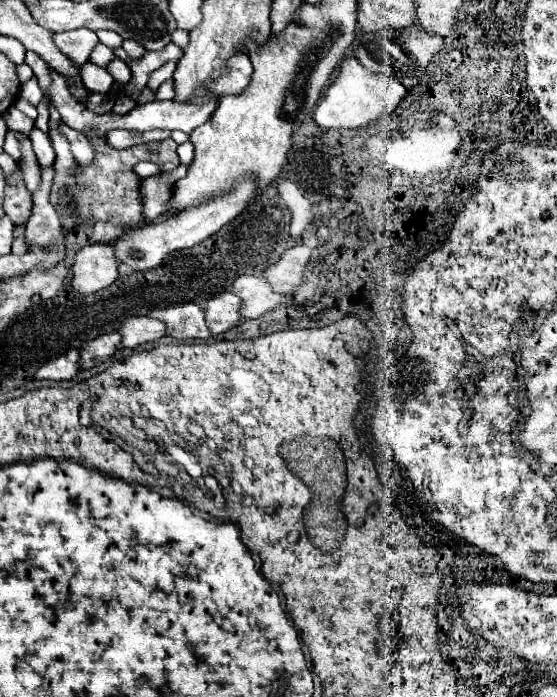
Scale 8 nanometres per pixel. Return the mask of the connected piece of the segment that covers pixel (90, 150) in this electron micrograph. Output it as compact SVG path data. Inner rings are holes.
M60 125L60 133L70 141L70 149L72 149L78 165L90 165L94 161L96 147L82 133L76 133L74 129L70 129L66 125Z

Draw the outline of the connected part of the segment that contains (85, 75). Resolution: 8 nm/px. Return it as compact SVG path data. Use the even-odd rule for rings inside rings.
M92 61L82 65L82 81L84 85L88 85L90 91L98 91L98 93L108 93L112 85L110 73Z

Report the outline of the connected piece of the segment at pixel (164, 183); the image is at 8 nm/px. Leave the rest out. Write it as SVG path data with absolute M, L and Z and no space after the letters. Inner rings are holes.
M178 165L172 171L164 171L140 181L142 195L142 217L144 221L158 221L158 217L166 211L168 203L168 187L184 177L188 165Z

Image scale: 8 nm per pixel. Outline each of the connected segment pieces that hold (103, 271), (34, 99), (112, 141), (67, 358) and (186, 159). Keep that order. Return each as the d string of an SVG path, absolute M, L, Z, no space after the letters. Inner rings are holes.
M90 243L76 253L72 265L72 287L78 293L96 293L118 277L114 243Z
M34 77L20 87L20 97L24 97L26 101L30 101L34 107L40 105L40 101L44 99L44 93L40 93L40 87L38 87L38 83L36 83Z
M116 129L112 133L106 135L106 145L110 145L112 149L130 149L134 145L142 145L142 143L152 143L152 141L164 141L168 131L150 131L150 133L134 133L134 131L122 131Z
M70 349L68 353L60 355L58 359L52 359L48 363L44 363L38 371L36 371L36 379L50 379L50 381L70 381L78 375L80 371L80 351L78 349Z
M190 140L178 145L177 153L181 164L190 164L194 158L194 147Z

